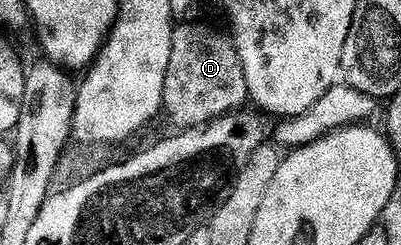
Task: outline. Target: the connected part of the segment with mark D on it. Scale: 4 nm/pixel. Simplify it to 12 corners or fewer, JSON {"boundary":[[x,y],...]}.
{"boundary":[[172,33],[163,114],[201,127],[249,102],[227,34]]}

